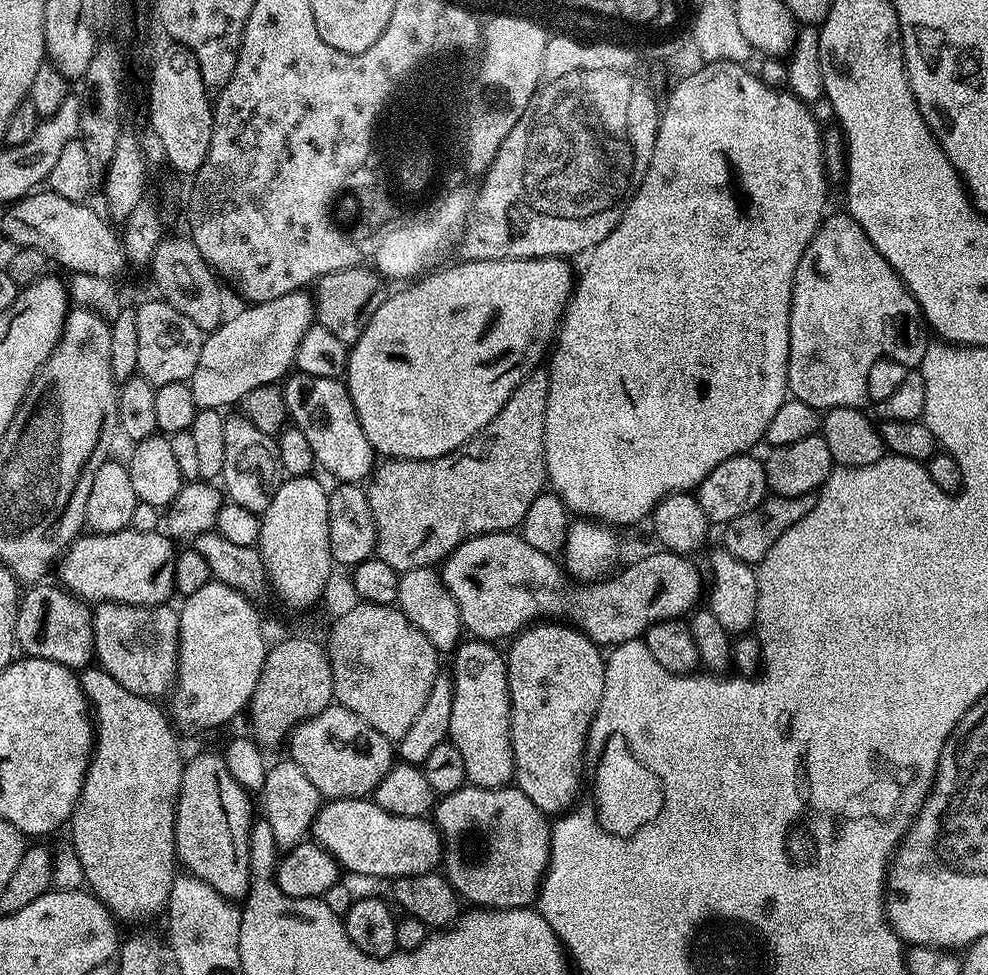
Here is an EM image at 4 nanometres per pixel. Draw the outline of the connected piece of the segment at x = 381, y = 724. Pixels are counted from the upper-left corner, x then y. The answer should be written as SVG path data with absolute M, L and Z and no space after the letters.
M359 602L350 614L344 614L334 620L332 633L326 639L328 661L332 667L334 678L334 700L337 705L362 718L378 734L387 740L398 742L406 730L410 730L414 718L422 711L422 705L430 694L430 686L434 686L436 677L441 671L436 647L406 618L399 607L391 604L370 604Z

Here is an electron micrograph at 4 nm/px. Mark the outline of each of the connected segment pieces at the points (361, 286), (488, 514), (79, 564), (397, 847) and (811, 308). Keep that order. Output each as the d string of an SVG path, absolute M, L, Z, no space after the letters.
M368 266L343 268L334 274L326 274L314 285L315 323L326 326L326 330L330 330L334 338L342 338L346 345L358 342L370 318L374 318L374 310L382 306L386 295L383 283L385 281Z
M537 370L510 394L506 406L474 438L450 454L433 460L387 459L373 471L366 491L376 526L376 556L398 574L412 569L430 568L453 552L471 536L519 529L530 504L546 488L548 471L544 465L544 431L548 373Z
M129 526L114 534L81 534L58 561L59 583L85 602L160 606L174 596L176 553L173 541L160 530L136 532Z
M372 798L321 803L310 836L336 859L345 873L353 872L356 876L427 876L441 867L444 855L439 829L431 819L390 814Z
M847 214L841 216L825 215L824 221L820 223L820 229L814 234L814 238L810 242L810 246L806 246L806 250L802 254L802 258L798 262L798 270L794 274L794 286L792 287L792 301L790 302L790 350L788 351L788 390L795 399L806 402L806 406L817 410L827 410L829 408L858 408L863 409L864 403L868 400L868 375L872 372L872 367L885 356L888 360L893 360L896 364L908 364L904 366L918 366L924 357L924 351L928 349L929 341L924 340L924 332L926 333L926 325L924 317L920 314L918 302L908 293L908 288L898 278L898 274L890 266L890 262L886 262L886 258L882 258L882 254L878 254L878 250L874 250L874 242L870 242L870 238L866 238L866 234L862 230L862 226L858 226L858 222L854 222L854 218Z

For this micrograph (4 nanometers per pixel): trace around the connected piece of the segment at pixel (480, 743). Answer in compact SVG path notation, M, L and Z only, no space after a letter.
M475 638L456 645L451 657L454 710L450 714L450 742L462 754L467 783L478 788L502 788L513 779L512 707L508 697L506 656L495 643Z

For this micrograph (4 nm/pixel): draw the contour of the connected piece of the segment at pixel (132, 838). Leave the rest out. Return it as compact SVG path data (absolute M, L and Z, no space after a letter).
M89 666L83 669L79 673L79 677L84 696L88 699L90 705L91 715L94 717L94 743L92 745L92 757L88 760L88 769L82 782L80 797L76 803L76 809L72 811L70 821L72 840L70 840L70 846L78 854L78 862L82 862L84 879L92 895L97 896L107 906L108 911L112 913L117 921L148 920L151 916L158 915L159 912L161 915L167 909L171 886L178 875L174 826L176 825L176 803L182 786L182 774L184 773L186 760L185 757L180 757L180 744L176 741L177 729L174 727L173 721L166 715L165 709L163 712L156 705L159 703L155 699L130 694L130 690L126 690L126 686L118 686L118 682L114 682L114 678L110 678L110 674L106 674L106 670L99 666Z

